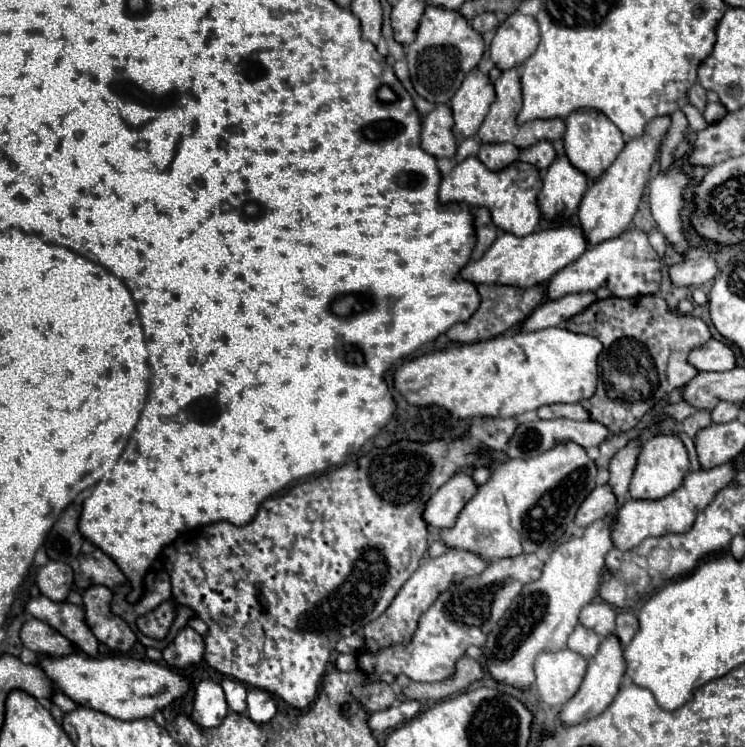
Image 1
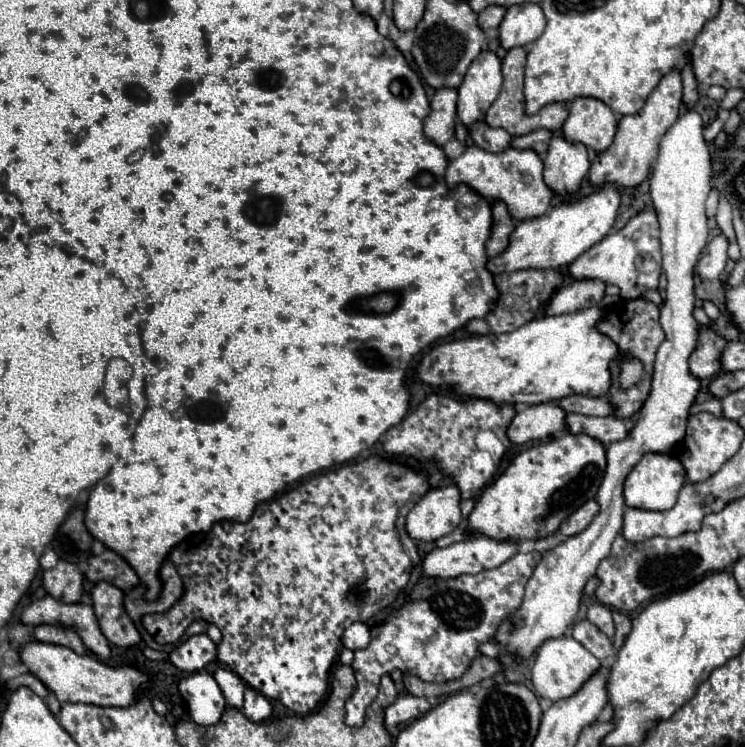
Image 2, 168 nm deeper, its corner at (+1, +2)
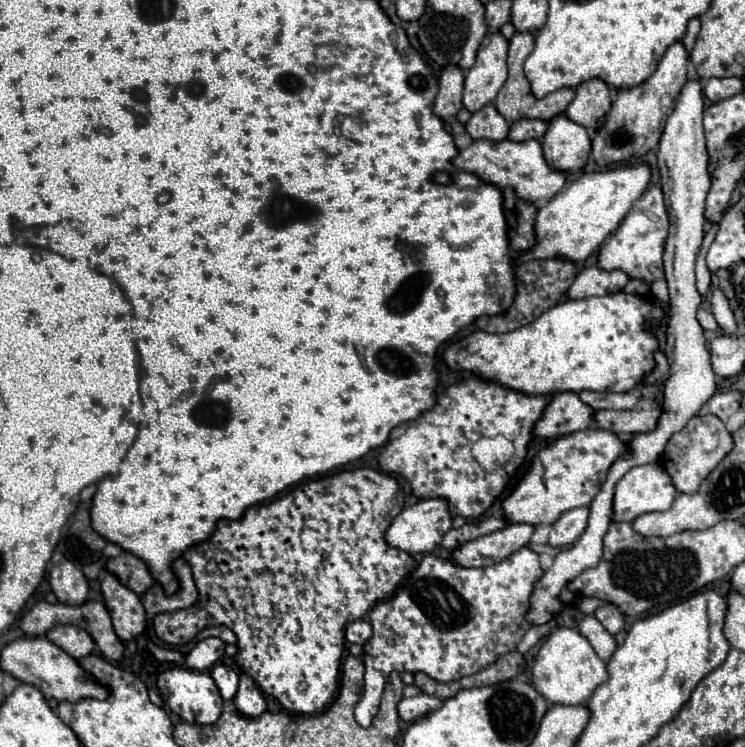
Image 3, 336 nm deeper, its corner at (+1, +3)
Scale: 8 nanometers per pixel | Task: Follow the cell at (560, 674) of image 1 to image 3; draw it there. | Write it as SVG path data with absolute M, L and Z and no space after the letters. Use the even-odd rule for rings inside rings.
M560 627L546 637L532 667L534 689L552 705L586 705L594 689L606 679L606 663L596 655L588 639L570 627Z

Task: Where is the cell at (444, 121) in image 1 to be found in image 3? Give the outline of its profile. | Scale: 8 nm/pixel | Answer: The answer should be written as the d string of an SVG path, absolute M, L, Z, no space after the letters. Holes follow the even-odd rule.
M444 67L440 73L440 91L434 101L434 113L448 121L462 109L462 89L464 73L458 67Z

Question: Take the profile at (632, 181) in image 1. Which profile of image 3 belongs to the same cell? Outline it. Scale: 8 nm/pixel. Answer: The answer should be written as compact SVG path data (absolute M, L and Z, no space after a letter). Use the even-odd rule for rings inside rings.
M676 41L668 47L656 71L644 83L630 89L618 89L616 99L610 111L606 113L602 127L596 129L592 139L592 157L598 165L630 161L632 157L646 155L648 149L658 145L660 135L664 131L664 123L670 111L674 111L674 99L678 97L678 91L688 79L686 65L688 65L688 51L680 41Z

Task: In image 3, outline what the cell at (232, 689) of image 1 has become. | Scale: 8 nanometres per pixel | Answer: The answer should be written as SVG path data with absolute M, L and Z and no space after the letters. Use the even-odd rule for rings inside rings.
M218 663L218 665L212 667L212 679L214 679L222 699L232 701L234 695L236 695L236 689L238 689L238 671L234 671L228 665Z

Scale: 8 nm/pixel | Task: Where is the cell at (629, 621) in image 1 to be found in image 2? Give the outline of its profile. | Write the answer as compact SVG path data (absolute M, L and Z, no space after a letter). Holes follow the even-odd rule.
M614 610L614 622L616 622L614 646L620 648L620 646L624 644L624 638L628 636L628 632L630 632L630 628L632 628L632 622L630 622L630 618L628 618L624 612L620 612L620 610Z

